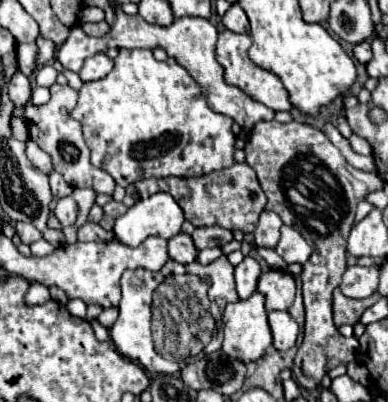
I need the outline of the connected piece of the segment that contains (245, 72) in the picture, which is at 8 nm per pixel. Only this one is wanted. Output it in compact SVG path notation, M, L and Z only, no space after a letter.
M224 30L222 34L218 34L218 44L216 44L216 56L220 58L220 64L224 66L226 70L226 78L228 82L232 82L234 86L240 86L246 94L252 94L252 98L256 98L258 102L262 102L264 106L272 108L272 110L290 110L290 98L288 98L288 90L284 88L282 80L256 66L250 58L248 58L248 48L252 44L252 38L248 34L236 34L236 32L230 32L230 30Z

